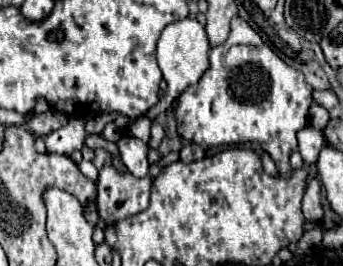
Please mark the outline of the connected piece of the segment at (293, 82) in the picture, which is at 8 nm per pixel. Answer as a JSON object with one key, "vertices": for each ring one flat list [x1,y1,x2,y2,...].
{"vertices":[[240,17,232,19,230,35,224,45,210,49,210,65,196,85,186,89,178,97,176,123,182,139,204,147,234,145,234,143,260,143,260,147,274,159,282,177,292,175,290,153,298,149,296,133,308,125,308,109,312,105,312,91,304,81,302,71,286,65,264,41,262,37]]}

